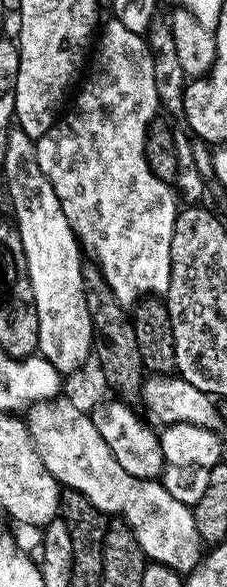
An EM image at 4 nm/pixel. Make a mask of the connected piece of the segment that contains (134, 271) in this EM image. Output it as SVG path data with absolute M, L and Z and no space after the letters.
M112 17L105 27L103 24L91 63L88 80L77 93L72 108L68 107L52 128L42 138L35 140L38 165L42 165L42 173L46 173L50 185L54 185L62 213L66 213L66 221L70 221L81 246L92 250L91 258L102 269L106 285L110 285L114 297L118 297L122 304L136 305L145 297L167 296L172 268L170 241L174 237L178 214L175 190L154 177L150 165L146 165L146 133L152 120L157 118L160 107L154 83L154 61L147 38L130 33L122 21Z

